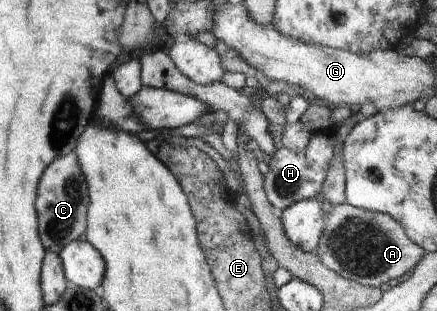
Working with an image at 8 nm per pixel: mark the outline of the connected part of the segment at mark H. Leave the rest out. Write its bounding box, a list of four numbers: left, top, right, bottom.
[264,146,325,210]

